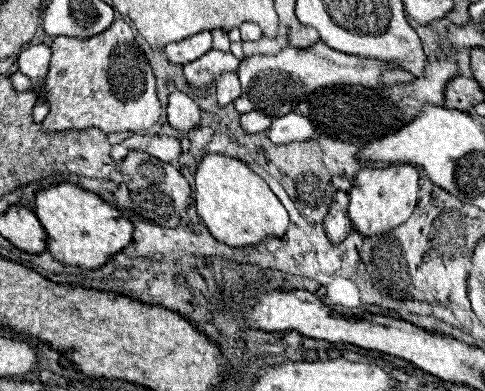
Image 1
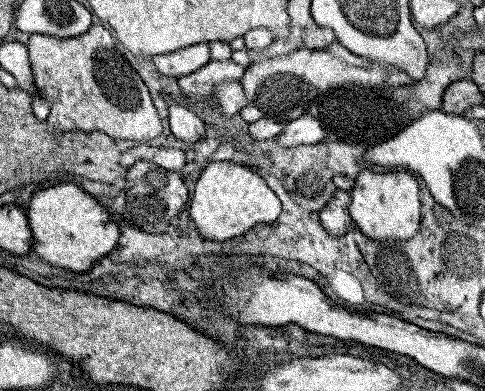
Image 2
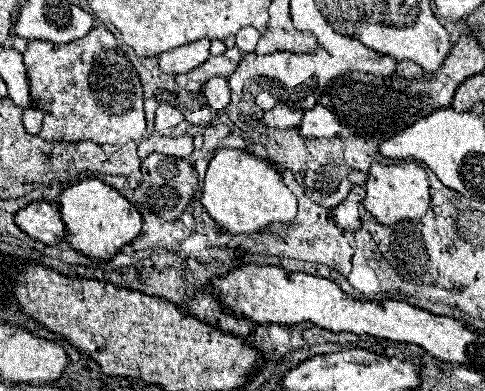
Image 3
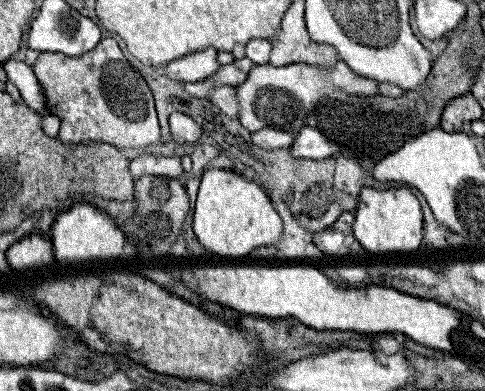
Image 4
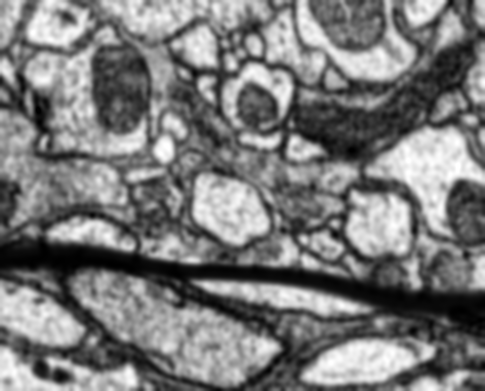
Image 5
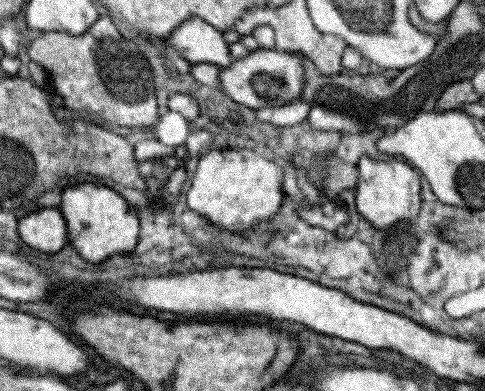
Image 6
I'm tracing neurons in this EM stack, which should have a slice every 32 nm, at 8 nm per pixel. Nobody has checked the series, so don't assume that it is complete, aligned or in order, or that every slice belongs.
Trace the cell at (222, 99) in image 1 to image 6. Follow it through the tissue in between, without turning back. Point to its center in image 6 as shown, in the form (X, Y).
(207, 73)

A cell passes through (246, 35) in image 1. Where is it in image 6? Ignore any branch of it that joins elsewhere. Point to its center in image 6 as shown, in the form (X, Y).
(264, 34)

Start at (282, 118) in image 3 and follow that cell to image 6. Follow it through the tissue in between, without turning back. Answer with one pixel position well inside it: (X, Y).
(294, 112)

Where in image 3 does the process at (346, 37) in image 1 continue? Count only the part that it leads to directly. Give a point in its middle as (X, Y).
(352, 9)

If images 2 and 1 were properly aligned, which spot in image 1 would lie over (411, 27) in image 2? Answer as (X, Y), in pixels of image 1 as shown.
(405, 24)

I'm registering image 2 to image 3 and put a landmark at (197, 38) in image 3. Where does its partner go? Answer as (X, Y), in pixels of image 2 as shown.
(194, 42)

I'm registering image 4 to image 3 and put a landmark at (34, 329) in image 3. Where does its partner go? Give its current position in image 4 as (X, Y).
(20, 303)

